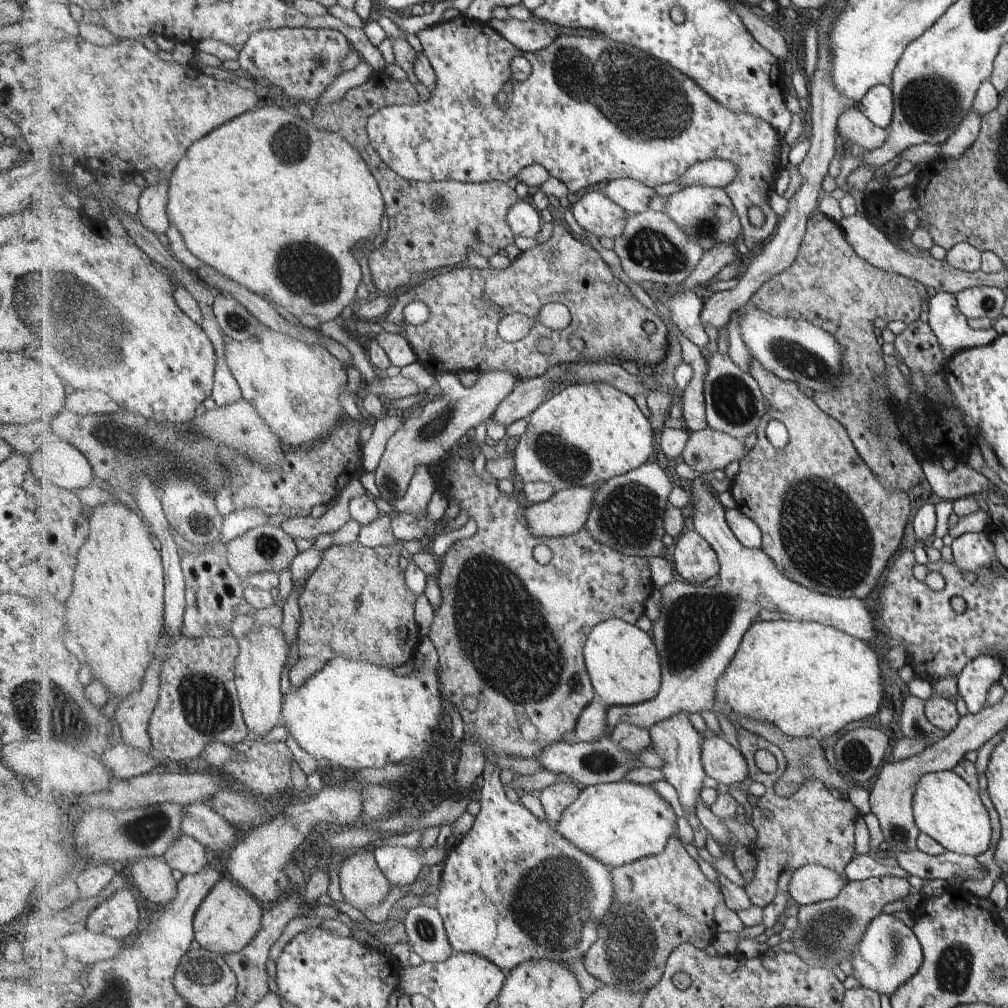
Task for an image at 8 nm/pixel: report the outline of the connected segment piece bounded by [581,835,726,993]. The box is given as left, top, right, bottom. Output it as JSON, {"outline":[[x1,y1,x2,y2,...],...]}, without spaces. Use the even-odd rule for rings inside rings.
{"outline":[[677,835,667,844,665,852,612,869,618,887,614,909,603,920,603,926,599,926,599,941,591,946,590,952,581,961,588,973,604,985,613,986,619,992,623,990,625,993,643,993,643,990,647,992,661,980,671,954,679,946,690,943,699,949,709,948,717,934,715,910,726,898,717,887,719,884,711,882,713,877,705,875,699,862,687,852]]}

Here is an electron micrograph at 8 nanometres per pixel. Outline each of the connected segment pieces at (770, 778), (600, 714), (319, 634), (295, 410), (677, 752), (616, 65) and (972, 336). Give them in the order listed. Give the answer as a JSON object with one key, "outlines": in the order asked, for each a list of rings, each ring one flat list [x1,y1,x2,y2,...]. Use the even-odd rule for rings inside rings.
{"outlines":[[[742,728,737,735,739,750,748,761,750,778,757,783,761,783,766,788,766,793,760,798,756,806,752,807,753,810,753,826,758,831,758,838,752,844,751,852,757,860,757,866,754,870,754,877,748,884,747,890,751,901,758,907,769,906,777,892,779,892,779,875,785,870,795,871,803,868,806,865,822,865,831,870,837,870,840,873,846,873,846,867,856,858,855,855,855,822,860,815,859,810,849,800,843,798,835,798,831,794,831,790,817,778,806,777,805,782,797,788,797,791,789,797,777,796,775,792,775,782,781,777,781,768,785,762,785,752,777,745,769,740,766,740,762,733,751,733],[759,750,771,750,777,760,779,760,779,770,767,774,759,770,757,762,755,762,755,754],[767,810,772,814,770,819,763,815,763,811]],[[591,702,586,710,583,710,576,726,576,735,579,741,599,742,612,736,609,730,609,707,603,707,598,702]],[[358,539,351,544,331,546,323,554,317,571,309,578,300,593,302,624,298,634,298,661,290,668,290,688,301,690,316,674,336,657,367,661,391,668,403,666,416,658,420,647,420,628,415,620,417,595,406,582,401,571,400,545,369,547]],[[263,329,263,342,259,338,239,342,231,340,227,346,227,364,231,368,239,386,242,389,242,397,245,398,254,408,260,419,271,426,279,426,272,433,277,437,282,447,295,449,299,446,313,444,327,438,331,430,341,422,341,418,348,417,341,406,341,390,347,386,347,370,329,350,323,346,310,346,297,338,291,338,289,334,281,334,275,330],[291,400,297,400,293,406]],[[685,712,675,714,673,718,660,721,650,729,651,738,653,738,652,748,663,759,664,764,661,769,665,772,666,782,670,783,677,792,685,817,689,814,697,816,699,794,704,787,703,780,708,776,703,763,702,750,705,735,697,732,697,728,693,726,693,722,687,715]],[[458,15,447,21,441,21,428,29,421,30,416,34,416,37,421,43,424,54,429,58,433,70,435,70,437,88,432,91,431,97,425,102,385,106,377,114,373,114,370,121,367,122,367,132,369,132,371,146,379,152,379,156,381,156,383,162,387,166,391,166,403,178,427,183,435,181,457,181,461,183,504,181,507,183,508,180,518,176,530,165,538,163,551,176,565,182,571,193,582,194,585,190,589,190,590,187,595,186,595,184,601,186,602,182,607,184,620,178,635,179,643,182,645,186,657,188,661,184,677,181,697,162,710,159,725,159,737,166,737,178,726,187,726,192,730,195,735,210,741,219,743,226,741,237,746,247,751,251,755,251,761,244,771,239,778,229,781,217,777,216,775,210,772,210,771,206,769,206,768,194,774,191,776,177,779,172,786,169,779,162,778,150,783,142,783,138,779,136,779,132,769,122,759,120,753,114,729,110,725,104,717,102,707,90,703,90,703,86,699,86,699,82,696,82,693,78,689,78,682,71,675,70,673,66,665,66,665,62,649,56,647,52,643,52,639,48,633,48,633,46,627,46,627,44,613,42,611,38,606,36,597,36,594,38,586,38,585,36,559,36,551,46,544,50,535,53,525,53,509,42,507,38,504,38,498,31,495,31,490,24,481,21,477,22,472,18,462,15],[517,57,523,57,529,61,529,64,531,64,531,74,529,74,526,80,511,82,511,76,513,76,511,74,511,60],[507,82,512,84,510,96,505,105,500,107,497,102,497,94,505,88],[751,206,759,206,765,212,769,212,769,220,765,220,765,224,761,224,759,228,753,226,751,220,749,220]],[[943,291,929,298,927,323,942,348,943,365,955,352,991,344,997,336,992,327,970,328,957,309,954,295]]]}

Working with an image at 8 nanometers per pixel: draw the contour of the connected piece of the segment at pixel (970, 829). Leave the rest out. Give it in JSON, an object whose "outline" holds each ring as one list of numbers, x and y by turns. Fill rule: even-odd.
{"outline":[[952,770,925,774,915,785,913,800,913,816,915,827,929,838,934,839,946,852,953,852,961,856,976,857,983,854,991,840,991,826,985,808,979,802,975,790,971,790]]}

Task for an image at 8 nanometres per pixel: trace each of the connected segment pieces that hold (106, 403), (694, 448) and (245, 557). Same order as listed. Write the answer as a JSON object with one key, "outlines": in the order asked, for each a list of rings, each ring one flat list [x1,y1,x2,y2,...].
{"outlines":[[[85,390,75,392,67,398,66,410,80,416,89,414,111,414,119,410,117,402,109,394,101,390]],[[708,427,692,432,681,461,695,472,712,474,715,470,724,471,731,462,740,463,746,454,743,441]],[[257,526,249,530,244,536,235,538,227,544,227,563,230,564,233,574,237,574,240,579,253,579,263,572,283,573,290,569,295,558,300,554,299,548,295,547,295,540,286,534,281,526]]]}

